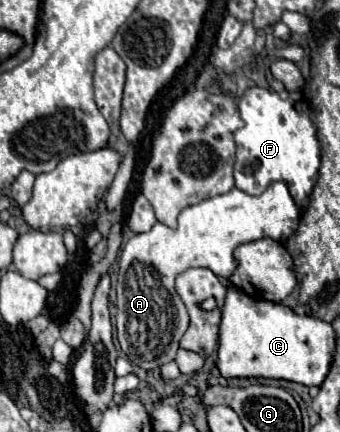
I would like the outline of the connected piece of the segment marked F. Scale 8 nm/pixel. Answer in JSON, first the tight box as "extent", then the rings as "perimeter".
{"extent":[233,87,321,209],"perimeter":[[[249,87],[237,101],[239,107],[239,117],[243,119],[243,127],[233,133],[237,151],[235,151],[235,187],[249,193],[249,195],[261,195],[269,183],[283,181],[289,185],[291,195],[297,199],[299,207],[305,209],[309,203],[309,195],[317,183],[317,171],[319,171],[319,161],[321,161],[321,151],[319,151],[319,141],[315,133],[315,125],[309,119],[309,105],[305,103],[303,95],[297,93],[271,93],[271,89],[265,87]]]}

